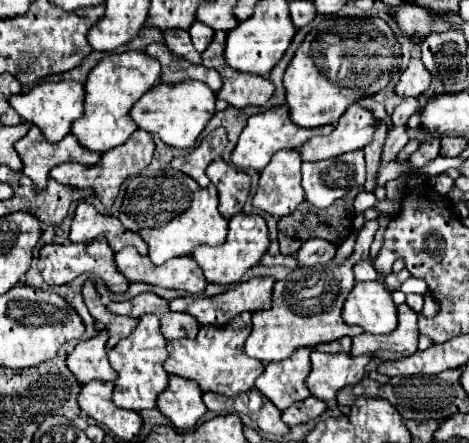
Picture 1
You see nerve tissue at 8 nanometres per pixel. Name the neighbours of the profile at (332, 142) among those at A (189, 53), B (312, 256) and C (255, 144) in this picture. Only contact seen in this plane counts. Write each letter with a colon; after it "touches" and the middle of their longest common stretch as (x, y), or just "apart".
A: apart
B: apart
C: touches (314, 136)

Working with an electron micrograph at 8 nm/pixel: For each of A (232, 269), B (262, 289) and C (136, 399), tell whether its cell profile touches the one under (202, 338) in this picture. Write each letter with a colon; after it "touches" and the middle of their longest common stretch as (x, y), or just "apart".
A: apart
B: touches (228, 320)
C: touches (167, 359)

